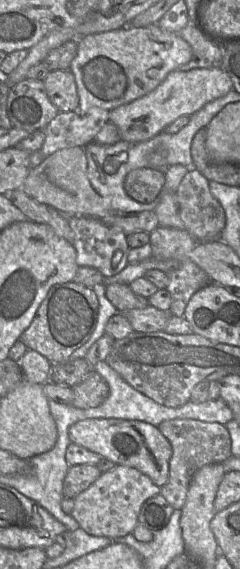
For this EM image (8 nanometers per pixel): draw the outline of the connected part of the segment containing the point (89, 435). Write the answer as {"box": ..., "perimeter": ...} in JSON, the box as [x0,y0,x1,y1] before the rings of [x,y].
{"box":[69,418,172,488],"perimeter":[[[89,418],[69,428],[70,441],[100,454],[117,465],[134,468],[148,476],[160,488],[168,480],[172,448],[156,426],[138,420]]]}

